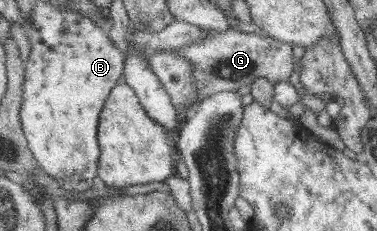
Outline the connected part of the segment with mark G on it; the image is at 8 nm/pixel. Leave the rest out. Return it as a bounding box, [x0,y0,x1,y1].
[178,30,296,117]

